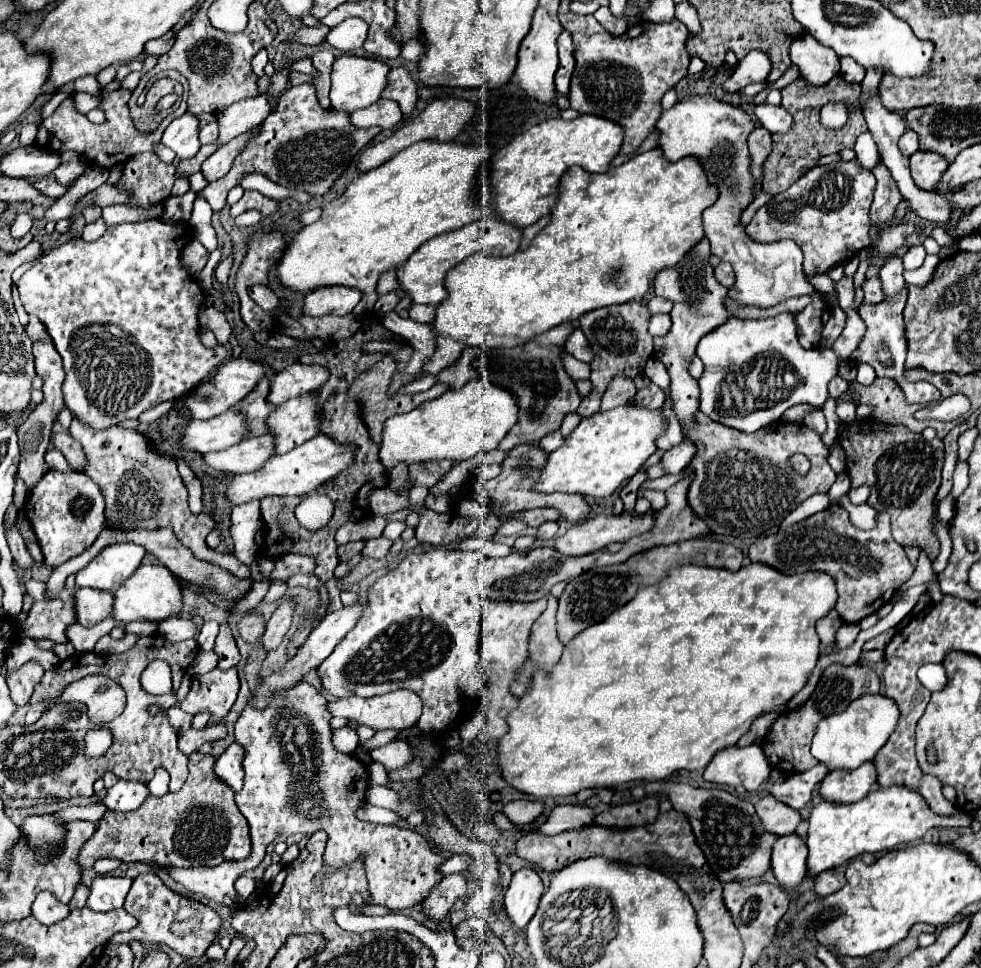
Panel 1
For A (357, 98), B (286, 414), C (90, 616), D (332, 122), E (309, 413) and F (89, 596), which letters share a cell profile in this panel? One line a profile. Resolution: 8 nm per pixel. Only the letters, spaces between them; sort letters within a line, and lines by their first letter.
A
B E
C F
D

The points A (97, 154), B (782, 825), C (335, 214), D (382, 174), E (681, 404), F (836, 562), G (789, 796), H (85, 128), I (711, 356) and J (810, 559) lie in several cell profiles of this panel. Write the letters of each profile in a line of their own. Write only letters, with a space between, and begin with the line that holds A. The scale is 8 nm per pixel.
A H
B
C D
E
F J
G
I

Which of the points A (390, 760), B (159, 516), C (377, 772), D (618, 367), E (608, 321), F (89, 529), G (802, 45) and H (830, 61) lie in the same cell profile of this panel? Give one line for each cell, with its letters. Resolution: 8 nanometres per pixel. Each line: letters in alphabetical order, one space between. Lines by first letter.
A
B
C
D E
F
G H

